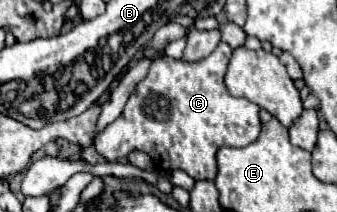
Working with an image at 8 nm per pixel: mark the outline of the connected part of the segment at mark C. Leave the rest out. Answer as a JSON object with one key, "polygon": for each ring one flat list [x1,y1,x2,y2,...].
{"polygon":[[221,42,215,52,199,62,169,56,155,58,147,78,137,84,121,116,95,136,97,152,109,162,115,162,133,150,143,150,159,170,179,168,195,180,213,180,219,148,247,146,261,134,259,106,247,98,231,96,225,86,231,54,233,48]]}

